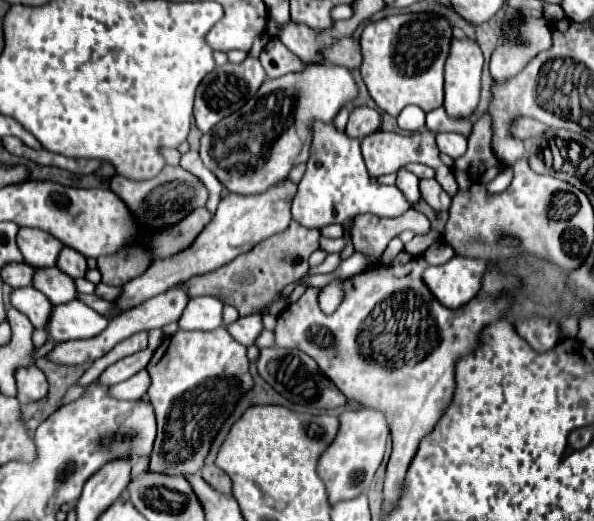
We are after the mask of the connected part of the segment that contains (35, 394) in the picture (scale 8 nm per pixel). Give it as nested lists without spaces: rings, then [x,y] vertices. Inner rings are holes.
[[[27,366],[27,370],[17,372],[17,396],[27,400],[41,400],[49,392],[49,382],[37,366]]]

